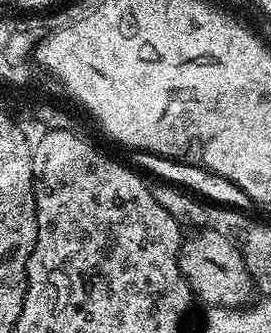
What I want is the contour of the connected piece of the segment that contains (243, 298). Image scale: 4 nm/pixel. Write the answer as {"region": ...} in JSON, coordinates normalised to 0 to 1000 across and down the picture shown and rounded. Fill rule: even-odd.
{"region":[[[756,682],[716,697],[712,715],[668,739],[668,820],[690,838],[716,895],[731,907],[760,904],[760,919],[819,928],[871,928],[923,913],[941,880],[926,826],[904,799],[878,727],[827,712],[790,682]],[[923,889],[923,892],[919,892]]]}

